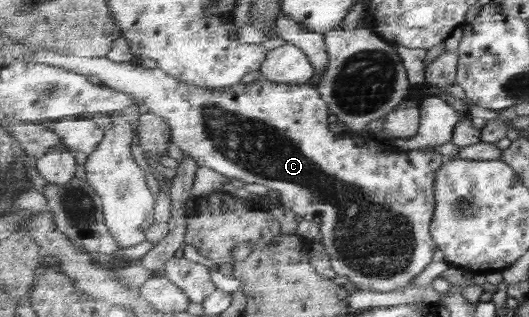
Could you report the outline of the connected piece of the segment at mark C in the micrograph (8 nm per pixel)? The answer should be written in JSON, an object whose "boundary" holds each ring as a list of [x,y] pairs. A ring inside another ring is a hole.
{"boundary":[[[59,55],[57,58],[57,68],[67,69],[74,73],[88,77],[97,77],[103,84],[129,93],[133,97],[139,99],[141,105],[140,111],[142,113],[157,113],[161,117],[165,117],[173,129],[172,142],[180,147],[186,154],[191,155],[201,167],[211,167],[215,171],[219,171],[223,175],[230,177],[230,179],[239,179],[247,183],[261,183],[270,189],[267,192],[269,197],[269,204],[273,207],[284,206],[291,211],[296,211],[297,216],[302,216],[306,221],[316,222],[320,224],[320,231],[323,234],[323,244],[327,253],[332,260],[332,267],[338,276],[349,277],[349,280],[355,283],[363,291],[377,291],[381,293],[393,292],[398,289],[407,287],[415,277],[419,277],[431,263],[433,257],[437,253],[437,241],[433,238],[432,223],[436,217],[437,210],[437,173],[448,162],[447,158],[436,150],[429,150],[427,148],[418,150],[401,150],[391,143],[379,143],[374,141],[371,137],[343,138],[337,137],[337,133],[331,129],[331,121],[329,115],[332,111],[328,101],[321,95],[317,84],[281,84],[280,82],[268,81],[261,78],[254,83],[241,83],[226,90],[214,90],[211,88],[200,88],[196,85],[184,83],[177,80],[177,77],[172,77],[159,67],[156,69],[145,69],[137,62],[130,63],[116,63],[107,57],[88,58],[81,56],[65,56]]]}

